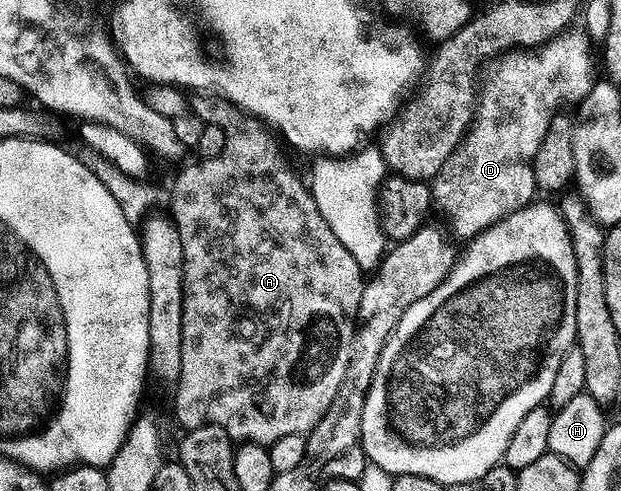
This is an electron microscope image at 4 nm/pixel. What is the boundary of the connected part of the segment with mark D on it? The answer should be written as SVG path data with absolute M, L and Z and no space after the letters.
M561 33L554 39L549 39L547 43L543 44L534 55L528 55L526 53L520 53L517 59L512 59L496 76L492 79L492 84L488 87L488 92L483 92L482 102L477 106L476 113L472 121L471 127L468 128L466 134L464 134L464 140L457 145L454 149L454 153L450 153L450 157L446 161L446 165L442 165L438 178L431 184L432 198L437 208L441 207L442 210L448 214L449 219L452 221L451 230L457 231L460 235L468 235L467 237L475 237L480 232L485 231L488 227L494 226L500 219L504 219L510 213L514 213L519 207L526 207L529 203L533 202L534 196L537 194L538 188L534 181L534 169L532 168L532 162L534 161L534 153L538 153L538 145L550 122L550 113L557 110L556 107L560 102L565 99L566 102L572 103L572 105L579 104L580 100L586 97L586 93L592 88L594 82L594 76L592 76L592 55L588 52L586 43L584 41L585 36L580 35L568 35L569 33Z

